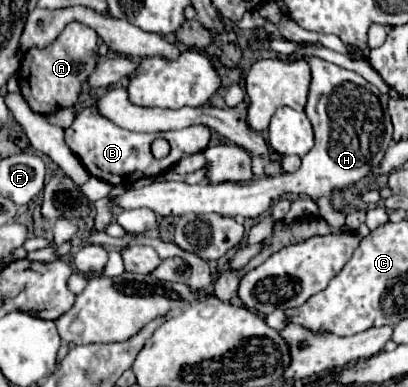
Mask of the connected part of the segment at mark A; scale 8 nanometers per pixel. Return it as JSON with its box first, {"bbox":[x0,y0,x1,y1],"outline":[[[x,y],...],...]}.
{"bbox":[20,21,98,115],"outline":[[[72,21],[64,31],[44,49],[28,49],[20,61],[20,93],[34,113],[50,115],[58,109],[76,103],[82,83],[92,73],[98,55],[98,35],[80,21]]]}

